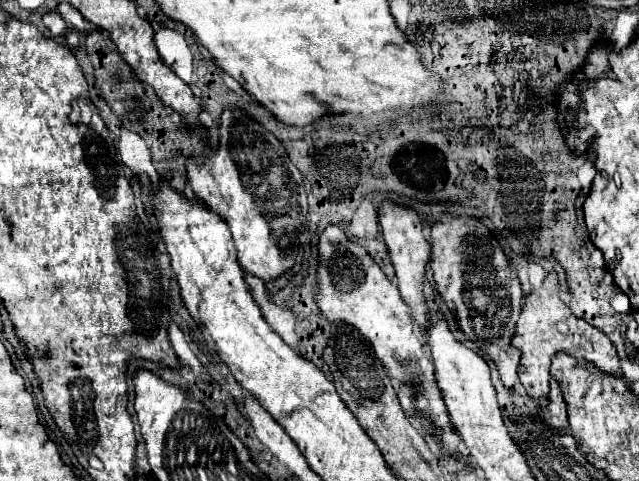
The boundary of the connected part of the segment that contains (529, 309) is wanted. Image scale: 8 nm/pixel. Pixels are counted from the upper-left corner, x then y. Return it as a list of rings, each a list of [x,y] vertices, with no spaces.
[[[551,271],[545,277],[543,285],[537,291],[531,291],[529,295],[525,295],[523,305],[521,305],[521,317],[515,325],[515,335],[513,335],[511,343],[521,351],[519,381],[525,387],[527,395],[535,397],[539,401],[547,399],[551,357],[557,351],[569,351],[569,355],[573,355],[577,359],[587,359],[605,373],[619,375],[619,357],[617,357],[613,343],[601,329],[571,315],[569,307],[559,297],[559,279],[557,279],[555,271]]]

